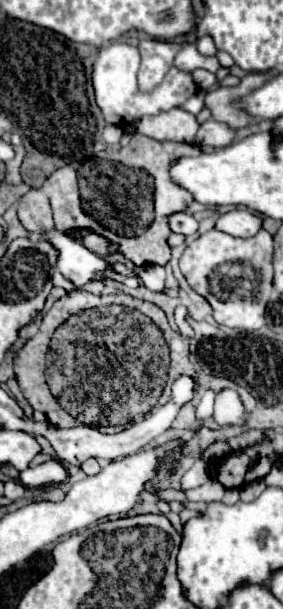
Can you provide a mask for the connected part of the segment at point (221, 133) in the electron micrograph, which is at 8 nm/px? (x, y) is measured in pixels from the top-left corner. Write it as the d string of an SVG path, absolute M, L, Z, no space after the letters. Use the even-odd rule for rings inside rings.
M207 120L207 122L203 122L199 126L195 142L191 142L191 144L199 146L201 150L209 148L209 146L223 148L223 146L229 146L233 142L233 136L235 136L235 132L227 124L215 122L215 120Z

